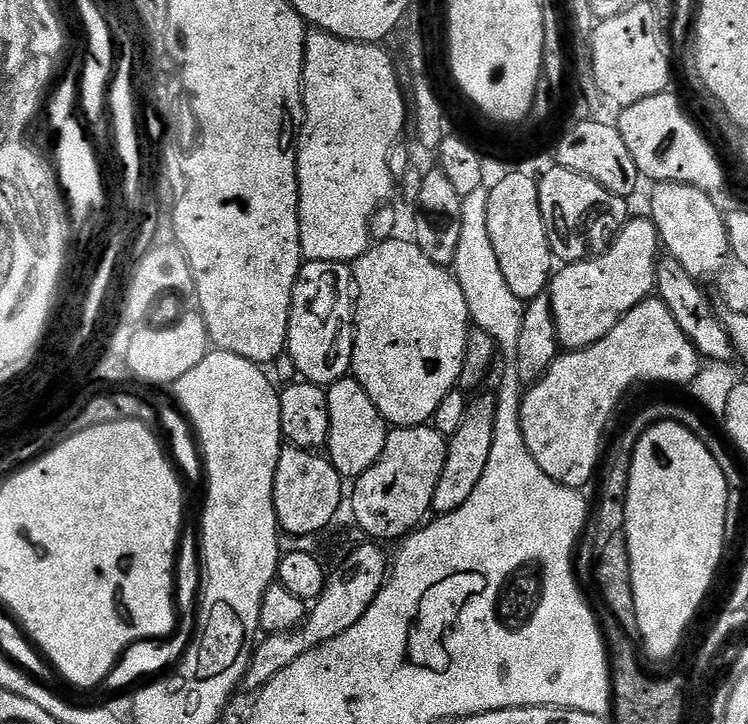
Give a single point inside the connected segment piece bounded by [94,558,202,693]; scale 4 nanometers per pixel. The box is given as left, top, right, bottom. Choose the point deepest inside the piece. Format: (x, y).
(148, 658)

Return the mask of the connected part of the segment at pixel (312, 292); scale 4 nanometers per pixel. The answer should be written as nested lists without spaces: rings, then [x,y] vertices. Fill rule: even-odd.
[[[310,260],[301,263],[300,273],[292,291],[286,355],[294,358],[297,373],[307,383],[327,386],[345,379],[351,373],[356,293],[356,279],[352,276],[351,267],[347,263],[326,262],[325,260]]]

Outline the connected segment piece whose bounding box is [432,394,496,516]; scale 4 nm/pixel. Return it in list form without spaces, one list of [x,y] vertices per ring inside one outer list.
[[[492,394],[484,395],[477,395],[469,403],[466,422],[462,422],[458,434],[448,440],[446,466],[442,466],[442,478],[438,478],[438,490],[434,490],[432,499],[432,512],[436,516],[445,516],[458,510],[458,506],[462,506],[462,502],[466,502],[466,498],[474,494],[474,486],[478,486],[478,481],[482,479],[486,462],[490,462],[490,446],[494,446],[496,397]]]

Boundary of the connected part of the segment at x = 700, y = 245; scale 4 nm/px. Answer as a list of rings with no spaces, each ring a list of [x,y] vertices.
[[[660,182],[655,188],[650,219],[660,234],[663,251],[671,259],[682,262],[682,270],[698,281],[707,282],[711,276],[724,272],[730,264],[732,246],[725,213],[720,213],[719,206],[712,201],[715,199],[689,184]]]

